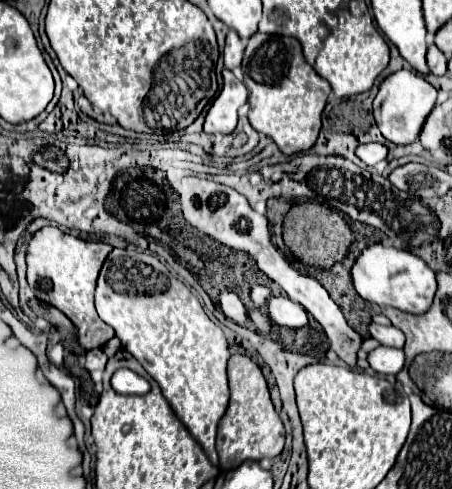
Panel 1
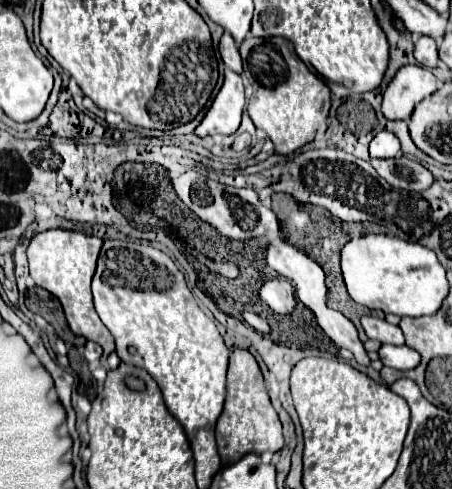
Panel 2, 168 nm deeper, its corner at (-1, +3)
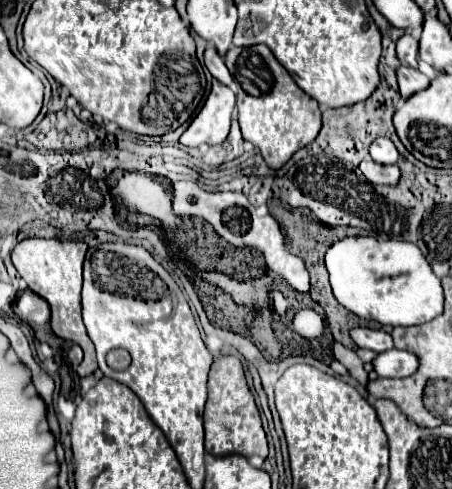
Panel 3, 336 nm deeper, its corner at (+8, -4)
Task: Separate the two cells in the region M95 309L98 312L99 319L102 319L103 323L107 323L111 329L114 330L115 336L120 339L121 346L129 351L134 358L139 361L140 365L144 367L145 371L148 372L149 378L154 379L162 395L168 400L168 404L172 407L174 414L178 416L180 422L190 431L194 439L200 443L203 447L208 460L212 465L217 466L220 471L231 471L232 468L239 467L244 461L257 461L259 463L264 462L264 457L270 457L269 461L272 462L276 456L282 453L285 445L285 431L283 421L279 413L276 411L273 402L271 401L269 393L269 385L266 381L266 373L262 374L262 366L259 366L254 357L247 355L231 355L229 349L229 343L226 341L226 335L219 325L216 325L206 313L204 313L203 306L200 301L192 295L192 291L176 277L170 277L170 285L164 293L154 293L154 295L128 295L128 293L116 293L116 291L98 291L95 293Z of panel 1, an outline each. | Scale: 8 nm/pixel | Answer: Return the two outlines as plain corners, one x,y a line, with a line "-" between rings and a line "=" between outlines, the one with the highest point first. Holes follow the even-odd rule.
170,277
170,285
164,293
154,295
128,295
116,291
98,291
95,293
95,309
99,319
107,323
120,339
121,346
129,351
140,365
154,379
162,395
168,400
174,414
190,431
194,439
203,447
208,460
219,466
219,456
215,448
217,428
229,404
230,388
227,378
227,364
231,355
226,335
206,313
200,301
192,291
176,277
=
232,355
227,364
227,378
230,395
227,410
219,421
215,448
219,456
220,471
231,471
244,461
264,462
264,457
270,457
272,462
282,453
285,445
283,421
276,411
269,393
266,373
262,374
254,357
247,355

